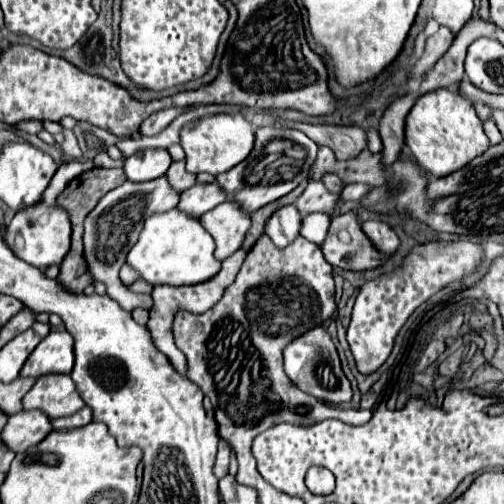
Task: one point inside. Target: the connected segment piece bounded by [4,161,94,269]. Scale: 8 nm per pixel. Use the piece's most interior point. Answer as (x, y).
(40, 236)

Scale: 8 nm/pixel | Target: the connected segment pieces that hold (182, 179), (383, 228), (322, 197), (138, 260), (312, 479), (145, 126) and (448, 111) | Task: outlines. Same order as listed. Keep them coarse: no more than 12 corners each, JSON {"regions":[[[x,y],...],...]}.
{"regions":[[[176,161],[166,171],[168,183],[184,191],[196,183],[196,175],[184,169],[184,161]],[[364,221],[362,231],[372,245],[390,255],[400,241],[386,223]],[[310,181],[294,201],[302,215],[332,213],[338,195]],[[176,209],[146,219],[126,263],[150,285],[220,271],[214,239]],[[313,466],[305,477],[317,484],[317,495],[335,489],[335,477],[326,468]],[[170,107],[142,123],[142,135],[158,135],[192,107]],[[448,89],[422,95],[404,131],[434,177],[490,145],[472,101]]]}

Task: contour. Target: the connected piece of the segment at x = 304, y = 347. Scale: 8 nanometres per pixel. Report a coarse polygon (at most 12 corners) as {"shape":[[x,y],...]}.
{"shape":[[324,327],[284,349],[284,371],[322,401],[352,399]]}

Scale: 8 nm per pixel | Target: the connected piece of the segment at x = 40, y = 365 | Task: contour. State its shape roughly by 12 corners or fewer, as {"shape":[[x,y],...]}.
{"shape":[[50,331],[20,375],[38,379],[74,367],[68,331]]}

